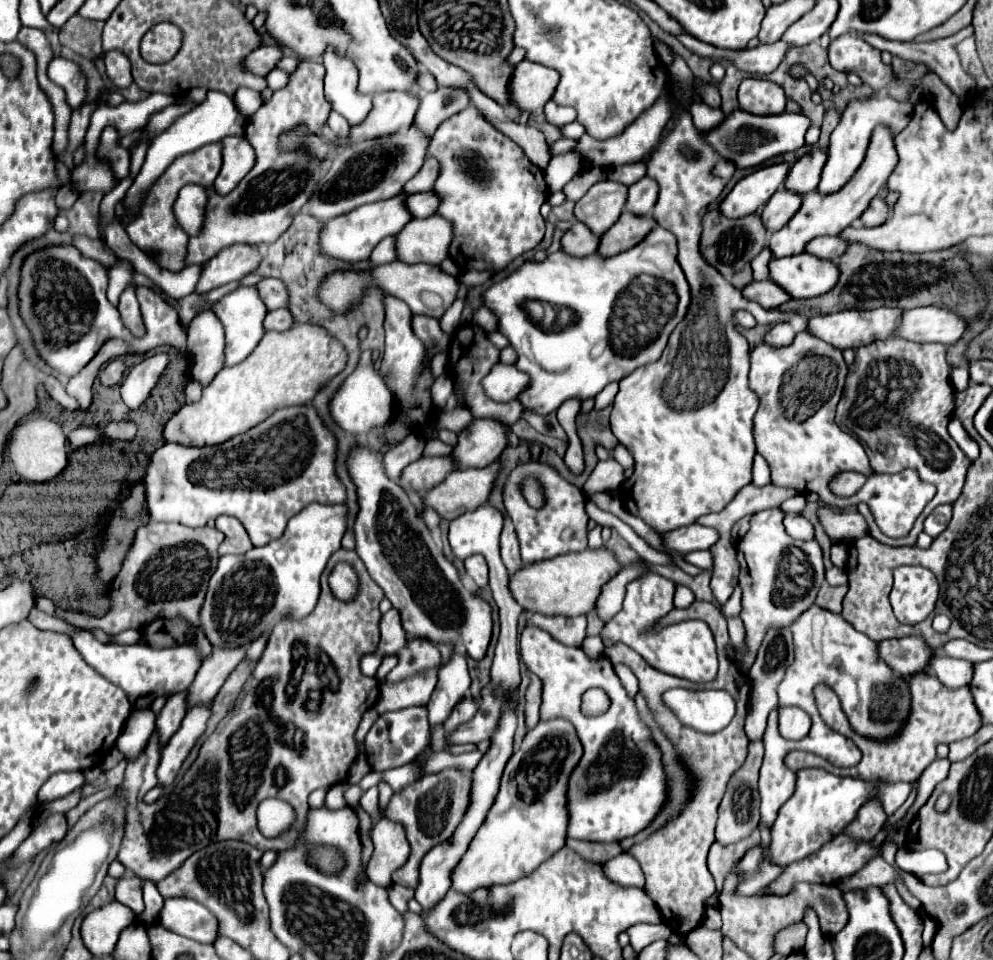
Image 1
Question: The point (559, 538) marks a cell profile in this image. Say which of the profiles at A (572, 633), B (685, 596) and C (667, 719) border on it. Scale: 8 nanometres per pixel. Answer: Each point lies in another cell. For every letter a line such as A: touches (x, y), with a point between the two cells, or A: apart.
A: apart
B: apart
C: apart

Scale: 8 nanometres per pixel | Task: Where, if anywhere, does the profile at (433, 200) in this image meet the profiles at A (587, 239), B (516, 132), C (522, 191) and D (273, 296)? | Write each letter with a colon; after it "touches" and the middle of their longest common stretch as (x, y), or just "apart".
A: apart
B: apart
C: touches (439, 196)
D: apart

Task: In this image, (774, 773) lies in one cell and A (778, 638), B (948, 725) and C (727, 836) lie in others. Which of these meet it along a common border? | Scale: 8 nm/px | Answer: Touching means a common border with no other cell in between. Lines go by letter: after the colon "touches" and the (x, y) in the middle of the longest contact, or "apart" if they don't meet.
A: touches (767, 721)
B: touches (786, 764)
C: touches (759, 803)

